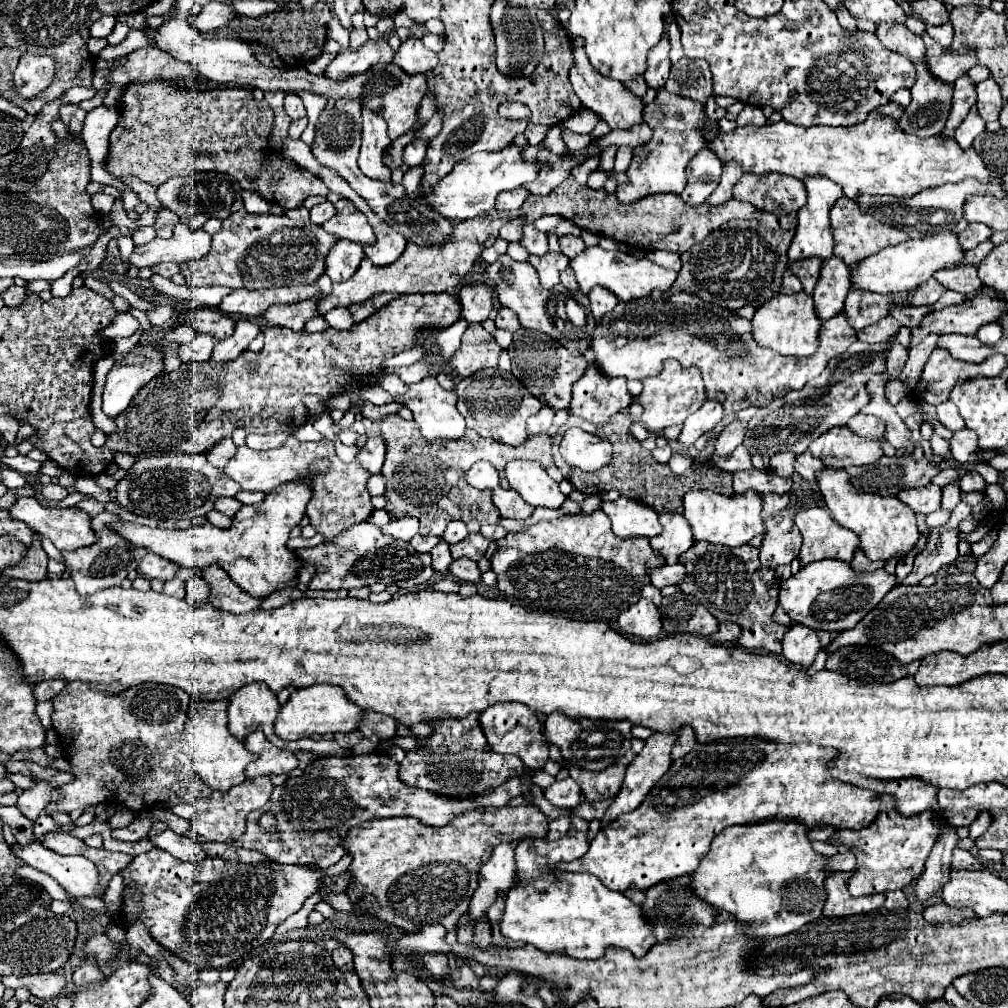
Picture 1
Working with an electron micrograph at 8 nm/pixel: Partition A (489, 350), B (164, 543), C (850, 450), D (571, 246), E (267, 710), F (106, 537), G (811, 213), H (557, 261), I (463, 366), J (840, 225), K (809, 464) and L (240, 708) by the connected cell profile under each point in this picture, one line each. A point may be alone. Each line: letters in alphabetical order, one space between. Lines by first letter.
A I
B
C
D
E L
F
G
H
J
K

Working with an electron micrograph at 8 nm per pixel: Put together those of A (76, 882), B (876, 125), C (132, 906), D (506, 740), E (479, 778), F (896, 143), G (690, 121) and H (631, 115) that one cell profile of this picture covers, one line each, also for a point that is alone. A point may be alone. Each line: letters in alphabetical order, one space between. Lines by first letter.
A
B F
C
D
E
G
H

